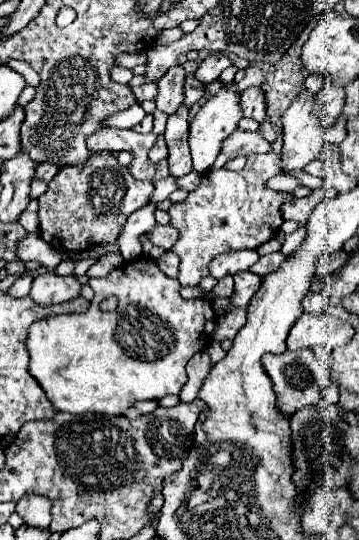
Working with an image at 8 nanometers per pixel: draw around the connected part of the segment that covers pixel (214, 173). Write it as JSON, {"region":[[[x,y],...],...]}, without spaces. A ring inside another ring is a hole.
{"region":[[[250,154],[244,170],[232,172],[226,168],[208,170],[198,188],[186,196],[184,202],[172,204],[170,224],[180,232],[178,242],[172,246],[172,252],[180,258],[180,284],[198,286],[202,278],[208,276],[208,264],[214,256],[240,250],[240,248],[258,248],[268,242],[274,232],[278,232],[282,220],[280,206],[290,200],[290,194],[280,194],[266,188],[266,182],[280,172],[278,154]]]}

